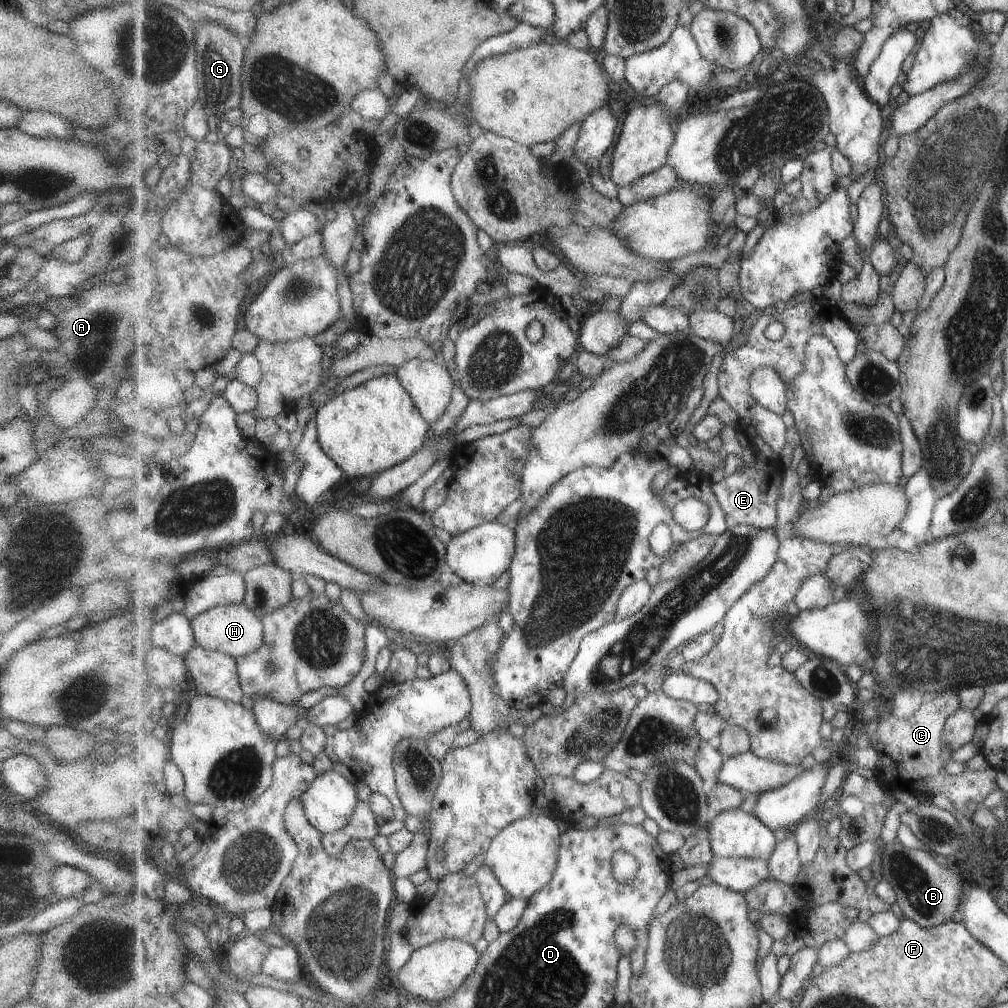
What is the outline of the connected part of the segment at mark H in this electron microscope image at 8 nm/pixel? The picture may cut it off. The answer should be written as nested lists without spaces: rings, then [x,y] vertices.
[[[221,604],[207,613],[190,620],[195,632],[195,642],[202,648],[229,654],[235,659],[255,652],[263,646],[264,623],[247,604]]]

